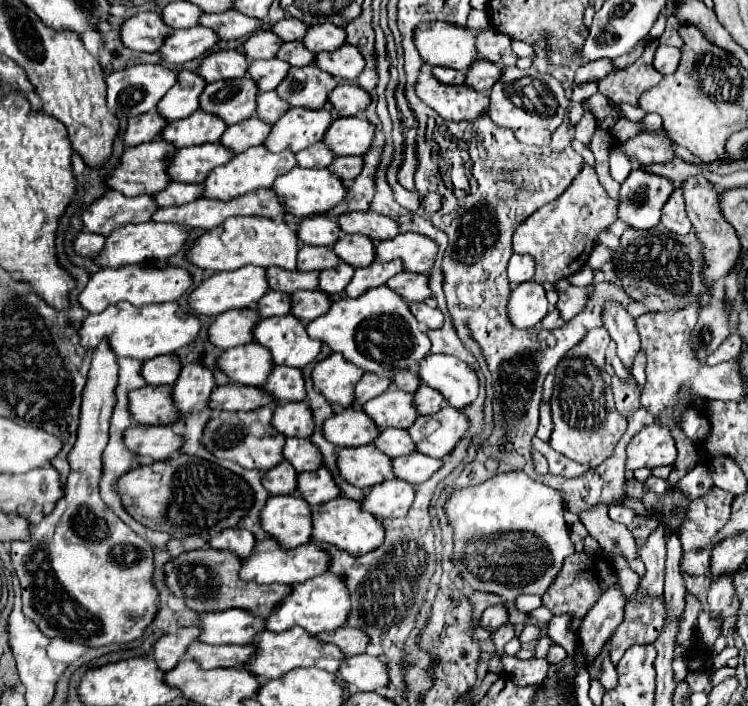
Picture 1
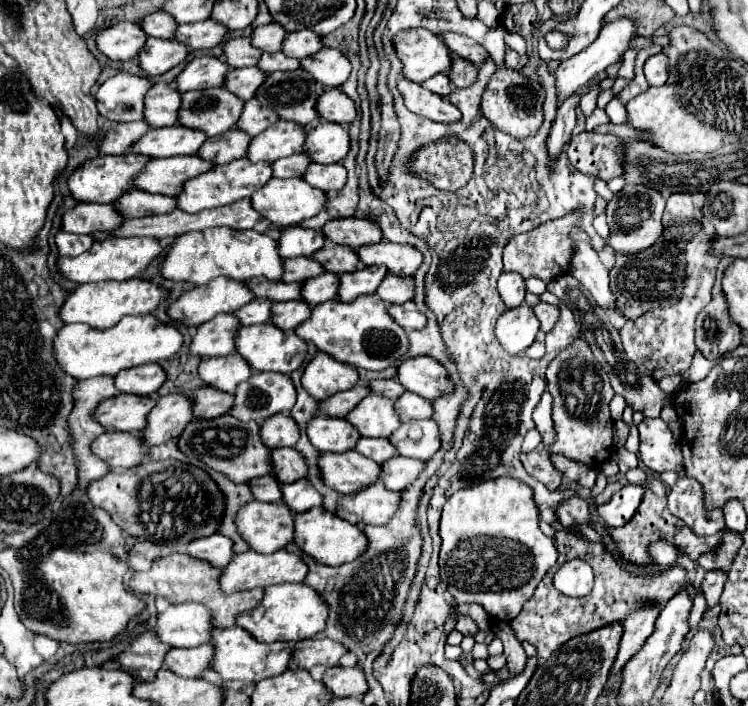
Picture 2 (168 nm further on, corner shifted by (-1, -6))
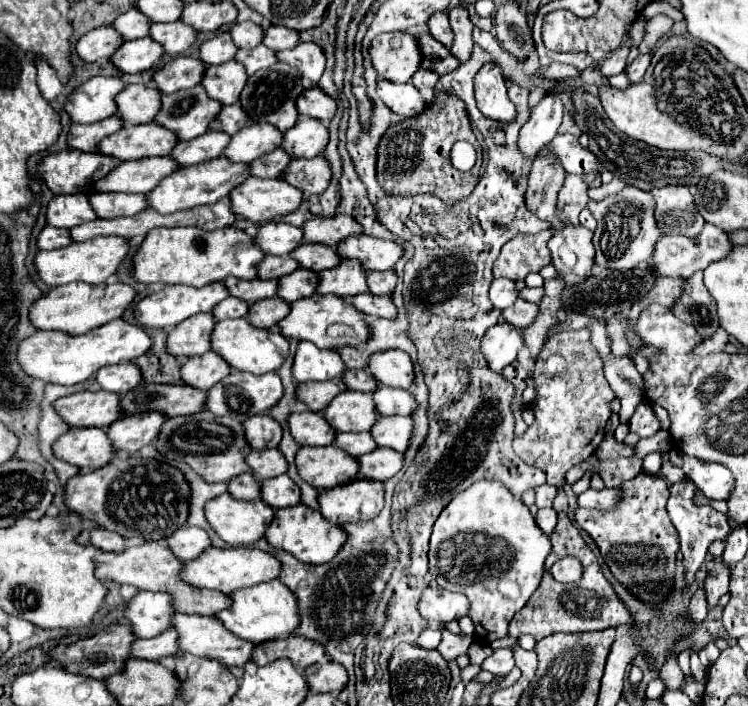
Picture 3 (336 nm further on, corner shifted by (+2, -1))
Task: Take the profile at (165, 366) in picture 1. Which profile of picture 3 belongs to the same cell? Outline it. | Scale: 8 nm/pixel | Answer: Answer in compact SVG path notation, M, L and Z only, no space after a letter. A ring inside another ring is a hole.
M119 363L119 365L105 365L99 369L93 379L103 391L111 393L127 393L135 385L141 383L141 371L133 363Z

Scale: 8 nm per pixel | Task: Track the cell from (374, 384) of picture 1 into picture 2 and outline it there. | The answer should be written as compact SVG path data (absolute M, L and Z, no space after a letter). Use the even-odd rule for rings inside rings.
M360 380L352 390L346 390L344 394L336 394L328 398L328 402L320 402L320 410L326 412L328 416L338 416L344 418L350 410L354 410L368 394L372 394L368 382Z

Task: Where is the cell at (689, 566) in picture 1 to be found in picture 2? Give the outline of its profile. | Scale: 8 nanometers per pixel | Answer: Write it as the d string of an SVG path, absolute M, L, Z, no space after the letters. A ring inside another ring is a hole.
M564 530L556 532L554 540L556 540L556 548L558 548L556 566L544 576L544 580L538 584L532 598L524 604L520 614L510 622L510 626L516 630L516 636L520 640L528 640L530 644L536 646L542 662L546 662L570 638L592 632L600 626L612 624L614 620L622 622L624 614L628 614L628 610L632 610L632 606L636 606L636 602L640 602L640 598L656 598L656 602L660 602L664 606L686 584L688 572L686 572L686 568L682 568L678 564L664 570L664 572L658 572L658 574L652 574L652 576L642 576L642 574L626 572L612 558L612 554L606 552L606 548L602 544L580 540L580 538L576 538L576 536L572 536ZM574 558L582 558L594 570L594 588L588 596L582 596L582 598L572 598L572 596L566 596L566 594L558 592L554 588L554 582L552 582L556 570L564 562L574 560Z

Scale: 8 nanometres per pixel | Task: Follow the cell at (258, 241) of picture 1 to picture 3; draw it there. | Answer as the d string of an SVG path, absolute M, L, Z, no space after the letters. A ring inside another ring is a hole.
M173 227L173 229L153 229L147 233L145 241L139 245L135 255L131 257L133 267L131 275L135 281L151 285L191 285L203 287L215 281L223 281L233 275L237 279L257 279L257 261L261 261L265 253L257 249L253 237L245 235L235 227L203 231L197 227Z

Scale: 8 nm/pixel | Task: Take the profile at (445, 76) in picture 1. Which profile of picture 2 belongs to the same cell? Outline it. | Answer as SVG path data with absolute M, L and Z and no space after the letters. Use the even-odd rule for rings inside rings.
M436 74L436 78L430 78L428 82L422 82L422 86L440 94L440 96L450 96L450 92L452 92L452 84L450 84L448 74Z

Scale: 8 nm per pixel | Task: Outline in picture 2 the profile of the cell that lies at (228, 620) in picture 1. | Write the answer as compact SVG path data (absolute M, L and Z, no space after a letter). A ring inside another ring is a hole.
M172 604L166 612L158 614L158 628L156 634L162 642L174 646L174 648L196 648L210 642L210 636L214 632L212 614L202 604Z

